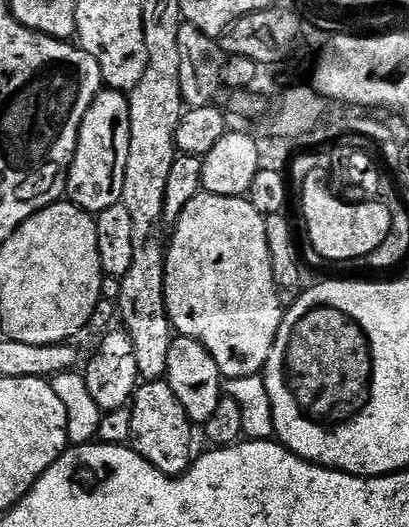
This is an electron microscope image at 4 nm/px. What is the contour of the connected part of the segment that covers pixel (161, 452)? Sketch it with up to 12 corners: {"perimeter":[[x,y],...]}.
{"perimeter":[[164,380],[128,403],[129,447],[152,468],[190,467],[190,417]]}

